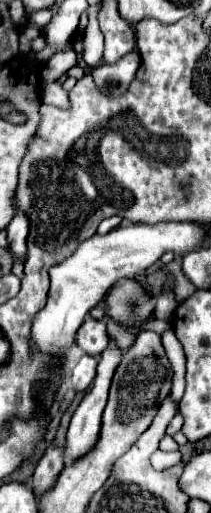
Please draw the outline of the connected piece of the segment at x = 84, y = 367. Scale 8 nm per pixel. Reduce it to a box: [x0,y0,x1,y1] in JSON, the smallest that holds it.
[70,355,98,391]

